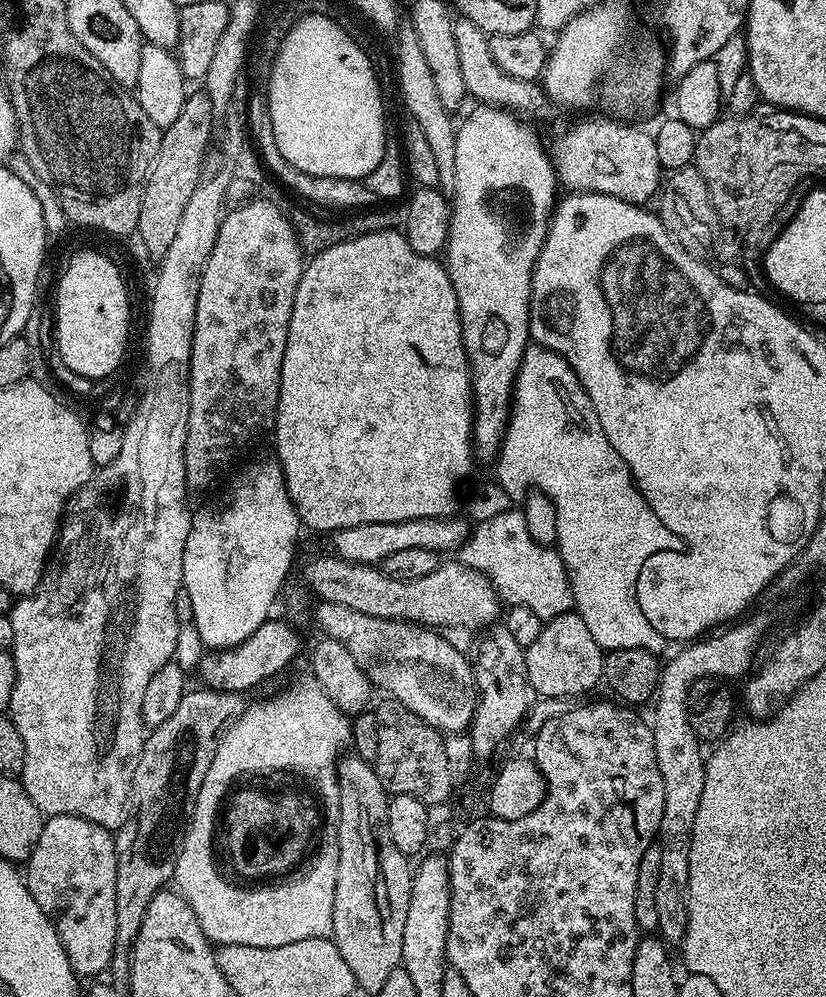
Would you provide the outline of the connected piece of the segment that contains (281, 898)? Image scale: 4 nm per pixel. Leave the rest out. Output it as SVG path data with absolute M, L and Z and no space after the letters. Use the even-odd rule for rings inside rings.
M296 684L269 700L249 703L244 713L226 730L222 742L218 742L214 762L210 762L210 770L206 770L202 786L198 786L198 798L180 844L174 877L175 891L186 898L190 910L194 910L194 918L198 918L198 926L202 926L206 938L213 945L290 946L290 942L302 942L302 938L331 937L334 886L338 886L336 765L345 751L344 744L346 748L349 740L349 717L340 712L324 692ZM247 772L303 774L314 785L322 801L324 817L322 835L318 840L320 853L312 865L307 865L308 880L288 880L285 884L272 884L269 888L239 888L224 880L223 874L216 869L216 856L212 853L216 811L228 787Z

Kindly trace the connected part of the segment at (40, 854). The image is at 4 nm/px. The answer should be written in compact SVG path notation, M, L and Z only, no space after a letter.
M47 817L26 868L30 894L34 894L34 902L51 918L77 977L107 973L118 934L118 914L114 910L115 835L86 818Z

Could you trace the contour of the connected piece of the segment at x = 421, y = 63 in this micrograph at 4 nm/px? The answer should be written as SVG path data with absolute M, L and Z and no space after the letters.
M411 26L401 27L399 36L400 41L396 44L396 80L400 83L400 100L404 103L405 110L412 115L411 123L422 126L422 134L426 134L426 142L430 145L430 151L434 153L434 162L438 165L440 184L450 186L456 180L454 146L457 125L454 123L453 113L448 112L438 98L438 90L434 86L434 74L430 74L426 54L422 54L422 46L418 46L415 30Z

